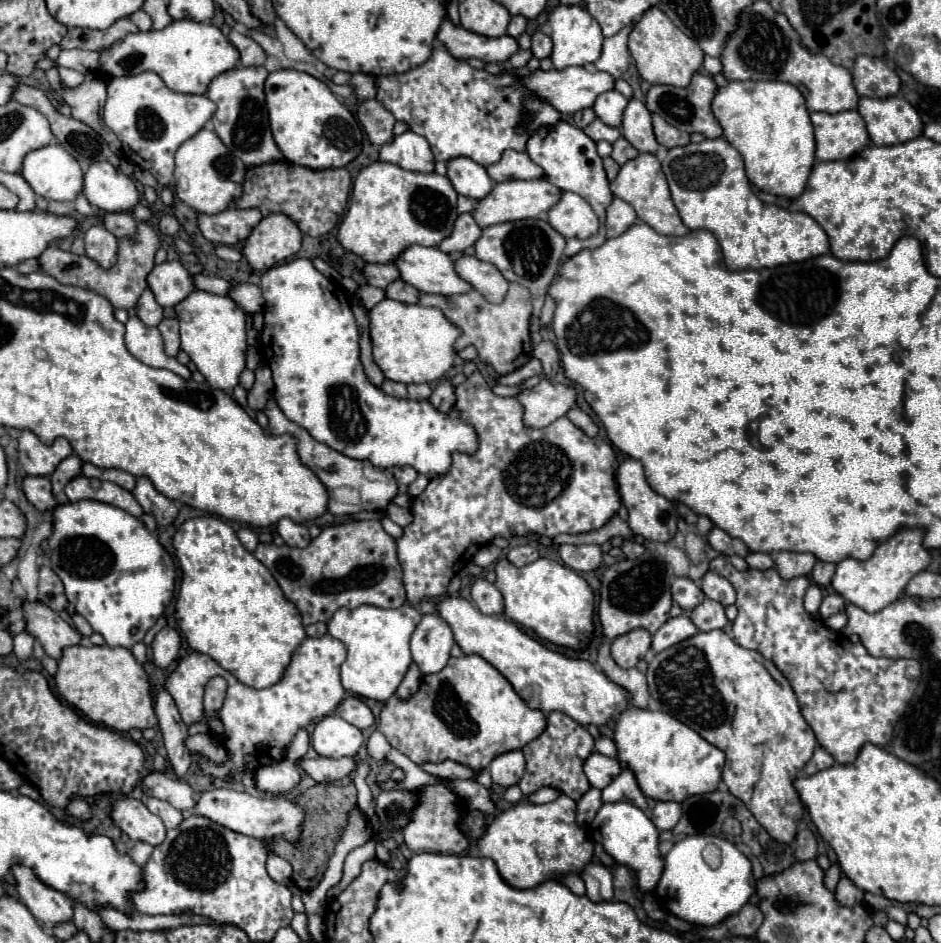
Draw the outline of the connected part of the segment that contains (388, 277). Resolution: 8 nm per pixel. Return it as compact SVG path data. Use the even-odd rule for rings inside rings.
M369 263L369 265L365 265L363 275L365 275L365 279L367 279L369 285L385 289L387 285L391 285L393 281L399 279L399 269L393 263L387 263L387 265Z

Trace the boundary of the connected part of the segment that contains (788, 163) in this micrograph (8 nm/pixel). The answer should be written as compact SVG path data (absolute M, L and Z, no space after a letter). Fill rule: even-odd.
M731 81L719 87L711 109L723 127L723 137L741 153L751 183L771 195L797 199L809 169L815 165L815 135L805 97L783 81Z

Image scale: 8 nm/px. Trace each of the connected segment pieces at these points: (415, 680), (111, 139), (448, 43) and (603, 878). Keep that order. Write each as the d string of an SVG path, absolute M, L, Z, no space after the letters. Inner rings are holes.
M413 663L413 665L409 667L409 671L407 671L407 675L405 675L405 679L403 679L403 683L399 685L399 689L397 689L395 695L401 697L401 701L405 701L405 697L411 697L413 693L417 693L419 685L421 685L421 673L419 673L417 665Z
M58 67L47 71L47 79L51 83L51 89L71 107L73 119L77 119L77 121L89 125L93 131L101 133L101 137L105 137L105 141L109 143L113 153L123 155L121 143L117 141L115 133L101 119L103 99L107 97L107 81L99 75L87 75L79 87L69 89L69 87L63 87L63 83L59 79Z
M445 17L445 21L441 23L441 29L437 31L435 39L445 45L449 55L465 61L477 57L485 63L503 63L519 49L517 41L509 35L503 35L499 39L481 37L473 31L463 29L461 25L451 23L449 17Z
M589 863L581 873L587 885L587 897L591 901L611 901L613 899L613 875L607 867Z

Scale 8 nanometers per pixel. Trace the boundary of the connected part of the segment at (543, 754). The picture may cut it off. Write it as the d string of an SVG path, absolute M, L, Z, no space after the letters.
M553 711L547 715L547 729L543 731L541 737L531 741L527 747L521 749L525 759L527 759L527 769L523 779L519 781L519 787L523 795L531 795L541 787L555 787L563 795L571 797L573 801L579 801L583 793L591 789L585 773L583 773L583 763L585 759L595 751L595 739L589 735L589 731L567 717L565 713Z

